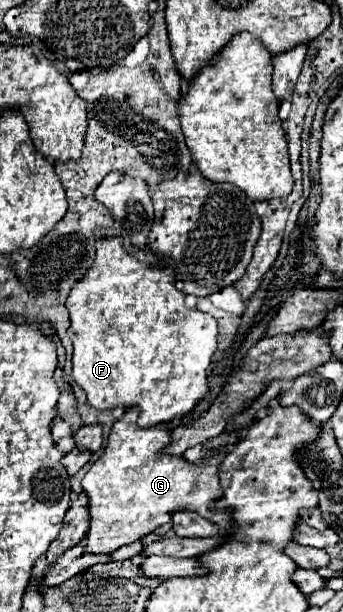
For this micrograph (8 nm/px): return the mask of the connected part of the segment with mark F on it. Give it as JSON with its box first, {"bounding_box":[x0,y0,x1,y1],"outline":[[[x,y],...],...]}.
{"bounding_box":[66,236,218,428],"outline":[[[114,236],[114,238],[102,238],[96,242],[96,260],[92,264],[92,268],[72,286],[70,296],[66,300],[66,306],[70,310],[70,328],[68,328],[68,336],[74,344],[74,358],[72,358],[72,376],[74,380],[86,390],[88,394],[88,404],[98,408],[98,410],[106,410],[106,408],[116,408],[116,406],[138,406],[140,408],[140,428],[148,428],[148,426],[156,426],[160,422],[172,422],[178,420],[182,416],[186,416],[198,400],[204,398],[204,394],[208,392],[208,370],[210,370],[210,362],[212,362],[212,354],[216,352],[216,336],[218,336],[218,326],[216,320],[210,314],[204,314],[196,308],[186,308],[184,306],[184,298],[186,294],[176,290],[176,278],[174,278],[174,270],[154,270],[154,266],[136,260],[134,256],[130,256],[124,246],[122,246],[122,238]]]}

